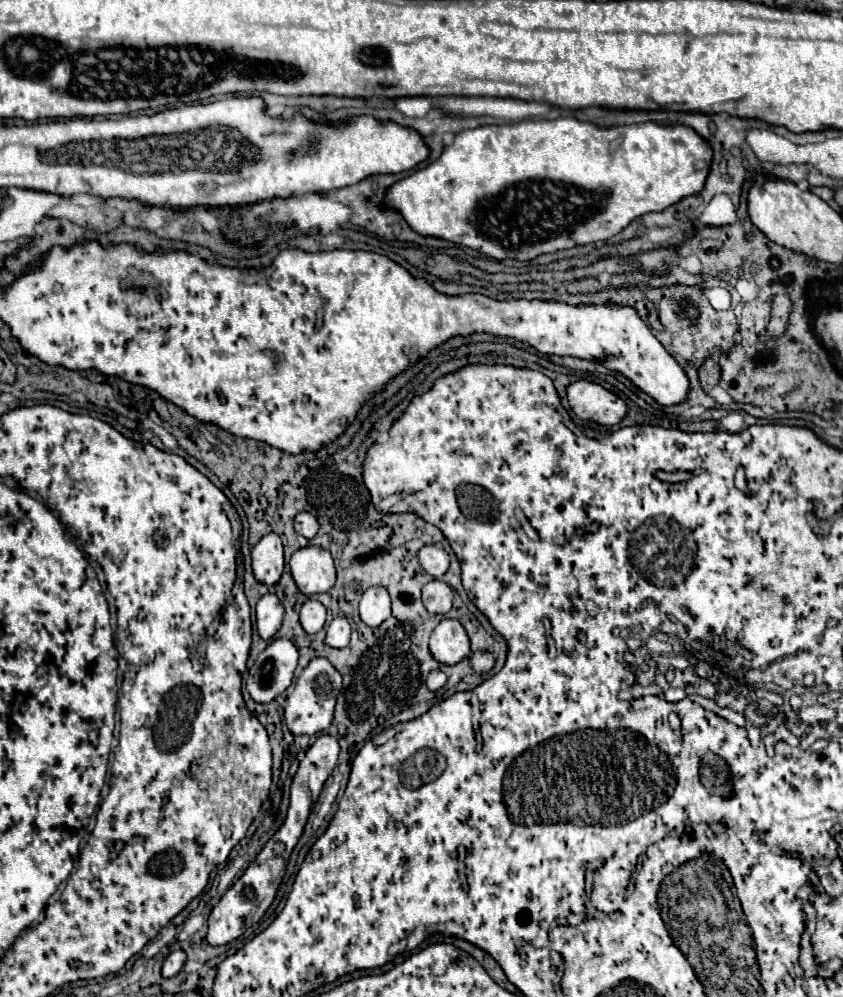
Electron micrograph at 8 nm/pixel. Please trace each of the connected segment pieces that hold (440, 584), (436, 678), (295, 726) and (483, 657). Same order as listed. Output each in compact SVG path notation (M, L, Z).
M430 581L424 585L422 589L422 601L424 601L424 607L430 611L430 613L446 613L450 611L452 607L452 589L444 583L444 581Z
M434 669L426 679L426 685L428 685L430 691L438 691L444 683L446 683L446 675L440 669Z
M324 657L312 659L308 663L308 667L296 679L294 689L286 699L288 703L284 709L284 719L286 719L288 729L294 735L316 735L316 733L328 729L332 723L332 717L334 717L334 705L336 705L336 697L338 697L340 689L342 689L342 677L336 671L336 667Z
M474 651L470 655L470 665L478 673L488 673L494 667L494 655L488 651Z

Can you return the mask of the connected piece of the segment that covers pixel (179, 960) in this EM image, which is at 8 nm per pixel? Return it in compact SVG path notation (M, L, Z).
M182 949L172 951L172 953L164 959L164 965L162 965L162 977L174 977L174 975L182 969L184 961L186 961L186 953L184 953Z

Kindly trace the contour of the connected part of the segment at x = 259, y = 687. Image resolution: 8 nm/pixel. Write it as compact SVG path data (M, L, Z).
M272 639L248 671L246 689L258 703L270 703L284 693L298 665L298 649L290 639Z

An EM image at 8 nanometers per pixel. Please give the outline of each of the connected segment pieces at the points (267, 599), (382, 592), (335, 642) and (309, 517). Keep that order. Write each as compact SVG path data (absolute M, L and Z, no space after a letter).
M264 595L256 605L256 625L262 639L272 639L274 633L280 629L284 617L284 607L276 595Z
M370 587L360 599L360 619L368 627L378 627L390 617L390 595L384 587Z
M336 617L326 629L326 643L330 647L346 647L350 641L350 623L344 617Z
M300 511L294 519L294 529L296 533L304 535L306 539L312 539L316 533L318 533L318 521L312 513L306 513L306 511Z

